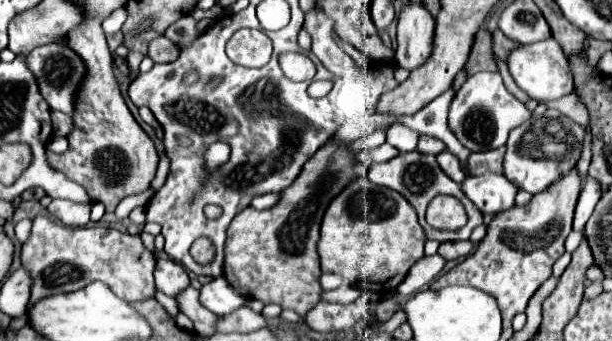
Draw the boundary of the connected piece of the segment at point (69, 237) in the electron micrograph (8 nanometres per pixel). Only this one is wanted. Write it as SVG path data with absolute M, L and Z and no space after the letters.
M106 213L97 223L92 222L84 227L65 227L49 217L37 217L33 221L31 241L23 243L21 247L23 267L27 267L33 277L29 305L47 295L79 291L93 281L101 281L111 287L119 299L141 301L151 297L155 293L155 255L145 249L139 235L117 231L115 222L119 221L114 213Z

